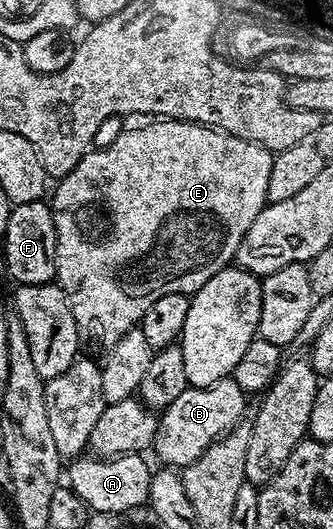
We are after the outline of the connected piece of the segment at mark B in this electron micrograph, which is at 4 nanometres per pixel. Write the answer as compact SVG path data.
M232 378L220 380L209 388L188 387L170 406L159 413L156 437L152 448L164 466L183 470L203 454L215 440L231 432L240 423L244 412L246 394Z

